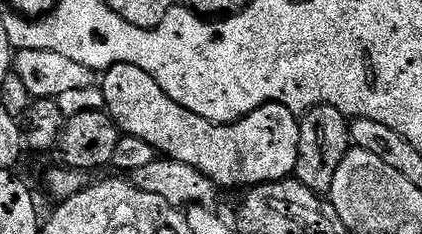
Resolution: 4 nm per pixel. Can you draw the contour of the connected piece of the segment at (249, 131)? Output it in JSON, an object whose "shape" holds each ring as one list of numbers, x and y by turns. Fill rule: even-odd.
{"shape":[[115,64,104,71,99,78,100,88,105,97,104,109,122,134,139,136,139,140,147,140,147,144,151,144,158,155,179,160,179,164,191,164,191,168,207,175,218,188,262,186,264,182,278,182,290,177,297,169,301,123,298,115,287,109,282,102,268,102,265,106,255,108,255,112,244,114,238,122,218,124,203,120,203,116,195,116,195,112,183,108,183,104,175,104,169,93,159,88,157,81,147,72,143,72,143,68,135,68,135,64]]}

